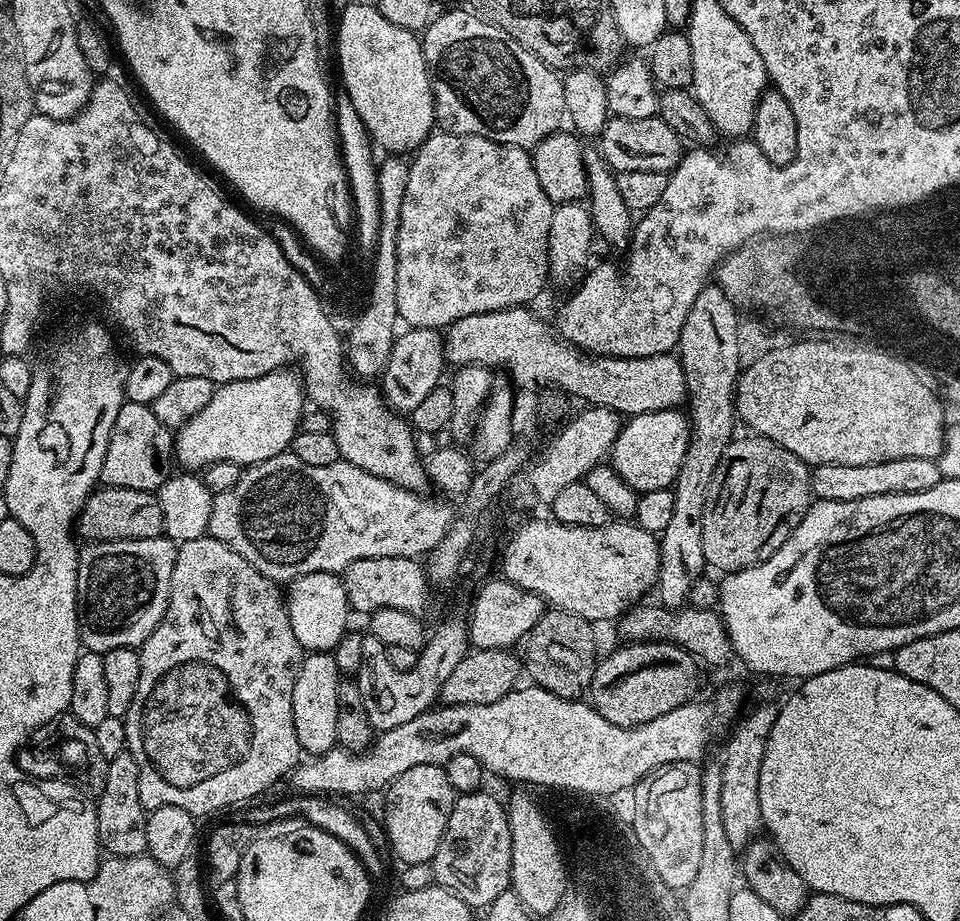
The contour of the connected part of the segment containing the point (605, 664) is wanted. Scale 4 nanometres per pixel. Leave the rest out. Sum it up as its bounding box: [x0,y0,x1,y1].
[590,642,700,728]

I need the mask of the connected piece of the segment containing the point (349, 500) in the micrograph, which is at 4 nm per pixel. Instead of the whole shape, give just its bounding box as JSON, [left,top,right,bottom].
[207,454,454,582]

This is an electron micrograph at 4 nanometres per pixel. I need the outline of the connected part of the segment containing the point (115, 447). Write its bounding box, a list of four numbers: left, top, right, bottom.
[100,402,173,492]

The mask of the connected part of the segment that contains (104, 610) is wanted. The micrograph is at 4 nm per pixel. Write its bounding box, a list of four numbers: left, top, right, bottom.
[78,536,177,653]

